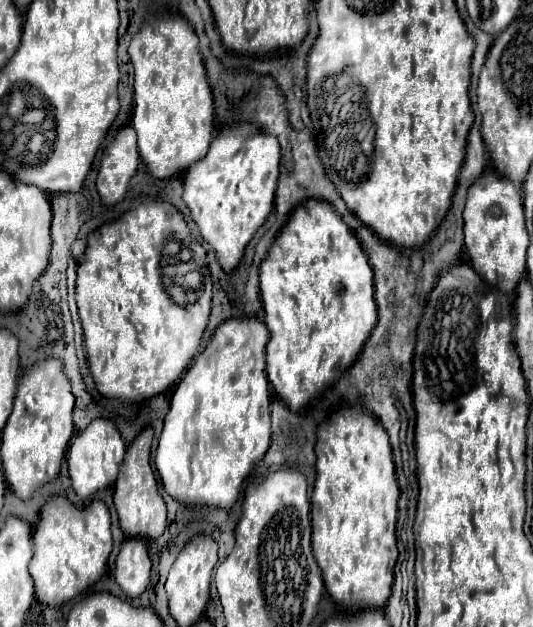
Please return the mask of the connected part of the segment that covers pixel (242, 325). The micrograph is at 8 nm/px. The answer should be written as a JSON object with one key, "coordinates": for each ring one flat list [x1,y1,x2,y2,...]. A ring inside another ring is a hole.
{"coordinates":[[257,317,229,319,221,323,209,345,195,357,171,395,169,413,159,437,155,467,161,475,163,489,179,503,209,505,231,511,239,499,241,485,251,469,263,459,271,445,271,393,265,375,265,345,269,331]]}

